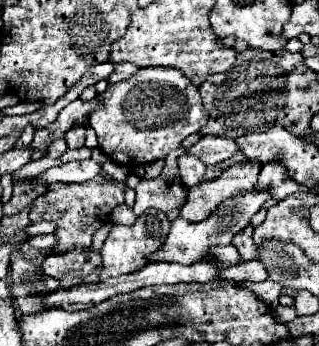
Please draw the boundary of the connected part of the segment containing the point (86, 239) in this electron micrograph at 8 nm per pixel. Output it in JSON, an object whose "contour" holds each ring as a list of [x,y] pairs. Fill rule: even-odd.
{"contour":[[[90,180],[84,184],[50,184],[48,192],[42,194],[34,204],[30,212],[32,222],[40,220],[52,220],[58,224],[58,230],[54,232],[58,238],[58,246],[62,250],[72,250],[72,248],[84,248],[90,246],[92,234],[110,222],[110,212],[118,206],[124,204],[124,186],[112,182],[112,180]]]}

